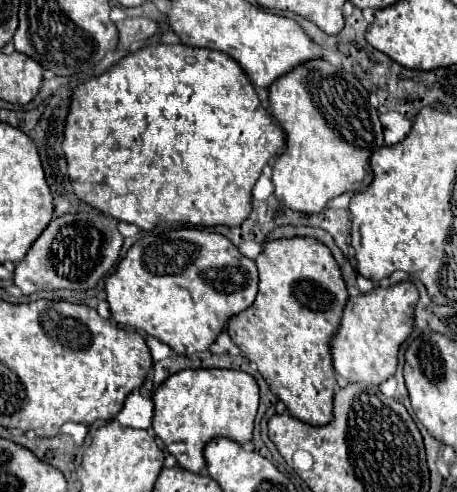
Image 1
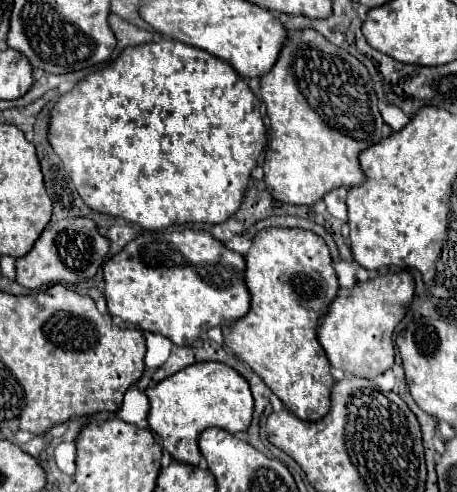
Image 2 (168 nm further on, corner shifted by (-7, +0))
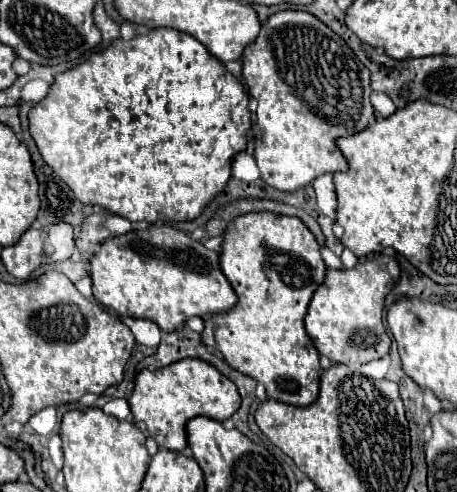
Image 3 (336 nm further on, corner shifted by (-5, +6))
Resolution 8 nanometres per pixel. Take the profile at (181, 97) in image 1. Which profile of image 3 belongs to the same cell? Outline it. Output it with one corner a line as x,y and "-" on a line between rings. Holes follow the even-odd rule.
151,29
147,35
137,35
131,41
115,39
107,49
93,53
85,63
61,73
55,77
55,83
49,95
39,101
29,111
29,131
43,155
45,163
53,167
53,171
71,187
75,197
85,205
101,205
107,211
121,215
129,221
191,221
197,219
203,209
227,187
231,179
231,165
237,153
247,149
247,133
251,131
251,111
249,97
239,79
235,79
217,57
213,57
195,37
173,31
173,29

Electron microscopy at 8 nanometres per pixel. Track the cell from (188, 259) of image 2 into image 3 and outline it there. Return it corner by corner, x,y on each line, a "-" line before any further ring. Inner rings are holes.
151,225
147,229
135,229
125,235
107,239
91,257
91,279
93,295
101,305
117,311
121,317
129,315
137,319
149,319
167,333
177,331
191,317
207,317
221,311
225,313
237,303
233,287
221,273
219,251
209,251
201,241
191,239
187,233
171,225

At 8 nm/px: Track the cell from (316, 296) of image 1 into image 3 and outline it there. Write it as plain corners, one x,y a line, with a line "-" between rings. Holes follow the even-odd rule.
269,211
245,213
237,217
225,231
225,241
221,249
221,269
229,279
231,287
235,289
239,301
227,313
205,317
203,331
203,343
209,347
217,347
233,369
263,383
271,399
297,407
313,405
313,401
319,397
319,351
315,349
313,341
305,331
307,307
321,281
325,281
327,273
319,249
321,247
315,235
305,227
299,217
275,215

